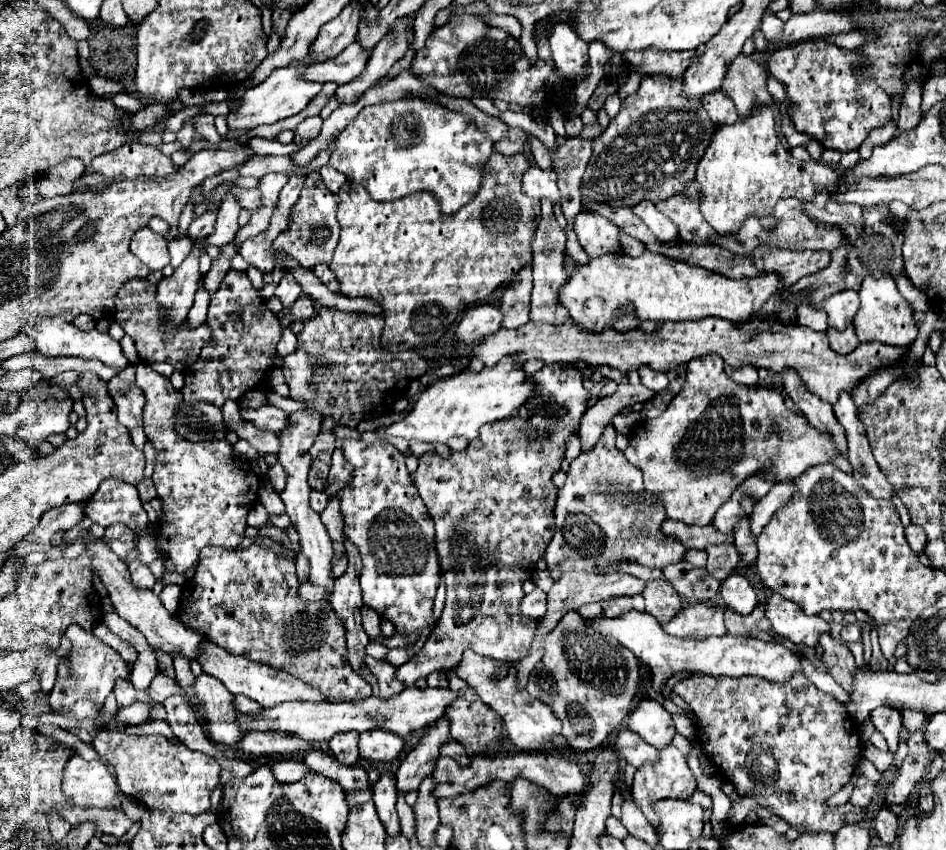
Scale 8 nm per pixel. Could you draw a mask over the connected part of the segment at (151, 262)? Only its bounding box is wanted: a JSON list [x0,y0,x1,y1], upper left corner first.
[130,227,170,271]

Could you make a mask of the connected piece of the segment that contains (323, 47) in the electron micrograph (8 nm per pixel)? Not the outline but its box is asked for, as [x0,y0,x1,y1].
[308,1,360,63]

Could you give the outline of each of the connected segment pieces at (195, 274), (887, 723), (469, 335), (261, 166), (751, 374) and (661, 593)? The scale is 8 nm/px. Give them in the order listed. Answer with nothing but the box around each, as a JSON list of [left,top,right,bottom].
[[158,249,202,325],[870,707,902,753],[456,303,502,343],[238,155,304,179],[726,365,758,387],[642,581,682,625]]

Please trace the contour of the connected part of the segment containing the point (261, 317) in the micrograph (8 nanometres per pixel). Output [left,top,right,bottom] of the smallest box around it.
[182,269,282,407]

